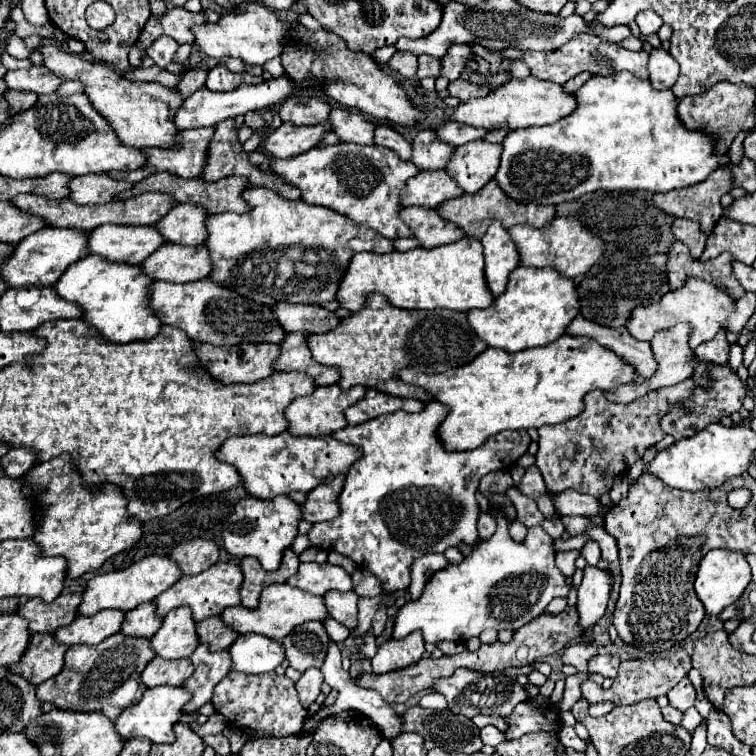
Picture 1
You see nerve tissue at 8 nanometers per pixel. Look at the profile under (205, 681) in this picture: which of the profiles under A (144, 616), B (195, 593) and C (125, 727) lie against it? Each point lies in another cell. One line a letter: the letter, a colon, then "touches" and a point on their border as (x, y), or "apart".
A: apart
B: apart
C: touches (188, 698)

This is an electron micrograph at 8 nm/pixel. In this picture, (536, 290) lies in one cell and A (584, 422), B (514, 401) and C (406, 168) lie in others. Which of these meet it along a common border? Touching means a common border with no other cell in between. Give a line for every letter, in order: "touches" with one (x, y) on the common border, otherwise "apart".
A: apart
B: touches (526, 348)
C: apart

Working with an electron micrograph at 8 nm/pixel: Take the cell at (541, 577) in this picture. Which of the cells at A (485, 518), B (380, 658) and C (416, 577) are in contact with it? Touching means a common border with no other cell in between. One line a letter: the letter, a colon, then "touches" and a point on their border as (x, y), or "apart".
A: touches (495, 528)
B: touches (409, 633)
C: touches (426, 580)

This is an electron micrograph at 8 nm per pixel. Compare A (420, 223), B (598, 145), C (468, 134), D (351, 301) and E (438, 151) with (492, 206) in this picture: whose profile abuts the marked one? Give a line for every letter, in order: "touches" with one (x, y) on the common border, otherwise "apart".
A: touches (449, 222)
B: touches (516, 200)
C: apart
D: touches (472, 237)
E: apart

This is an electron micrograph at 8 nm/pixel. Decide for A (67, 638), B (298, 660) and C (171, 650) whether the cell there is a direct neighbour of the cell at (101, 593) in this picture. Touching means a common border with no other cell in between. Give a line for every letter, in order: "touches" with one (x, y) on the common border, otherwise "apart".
A: touches (102, 610)
B: apart
C: apart

